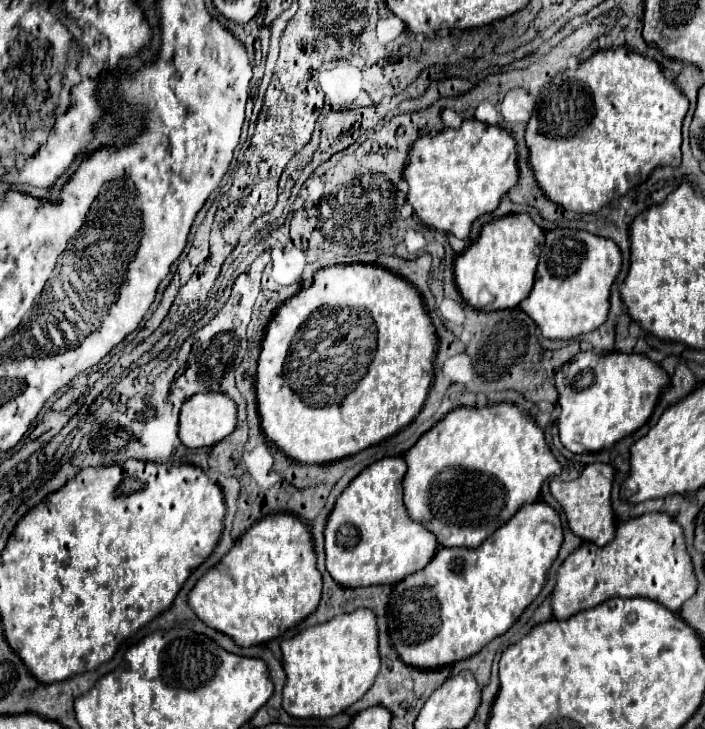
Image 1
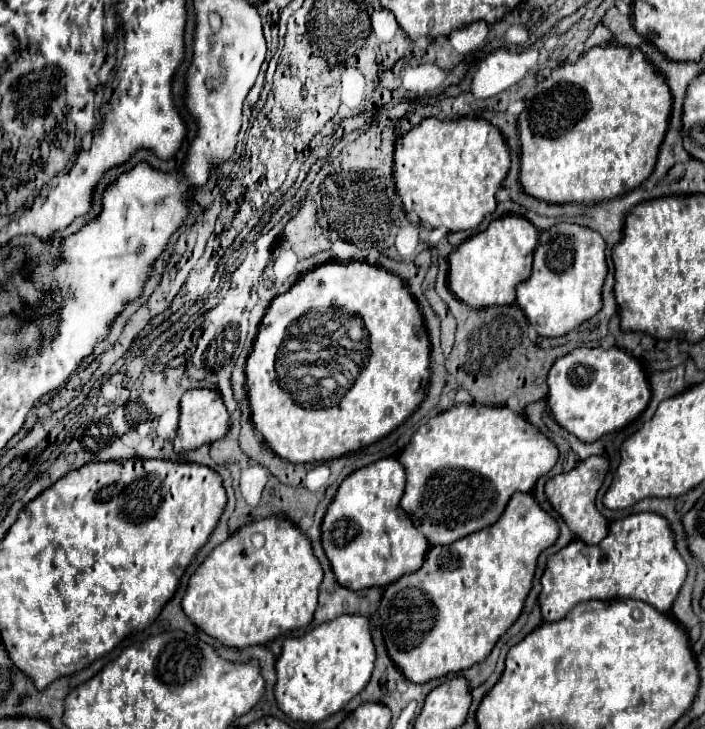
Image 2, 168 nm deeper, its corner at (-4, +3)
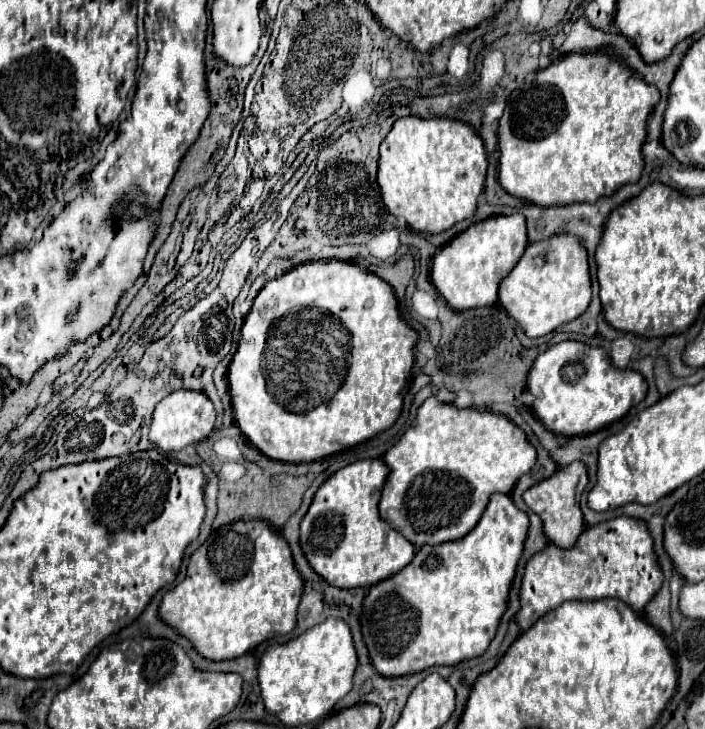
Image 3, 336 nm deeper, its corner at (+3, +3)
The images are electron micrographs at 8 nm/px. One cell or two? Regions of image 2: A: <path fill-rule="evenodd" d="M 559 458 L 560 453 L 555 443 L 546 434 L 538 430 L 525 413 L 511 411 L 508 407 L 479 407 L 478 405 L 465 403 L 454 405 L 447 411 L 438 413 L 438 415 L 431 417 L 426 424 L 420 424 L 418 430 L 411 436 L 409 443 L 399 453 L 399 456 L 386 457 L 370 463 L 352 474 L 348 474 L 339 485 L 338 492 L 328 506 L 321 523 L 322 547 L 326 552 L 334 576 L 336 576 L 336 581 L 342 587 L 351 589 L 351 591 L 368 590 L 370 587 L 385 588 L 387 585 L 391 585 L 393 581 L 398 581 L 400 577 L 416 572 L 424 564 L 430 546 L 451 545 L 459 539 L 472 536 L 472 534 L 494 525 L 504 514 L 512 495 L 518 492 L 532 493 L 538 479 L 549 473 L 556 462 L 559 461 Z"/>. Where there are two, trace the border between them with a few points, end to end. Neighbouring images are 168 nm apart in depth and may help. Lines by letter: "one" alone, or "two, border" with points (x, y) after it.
A: two, border (397, 456), (396, 458), (405, 473), (405, 487), (399, 501), (399, 506), (431, 545)

